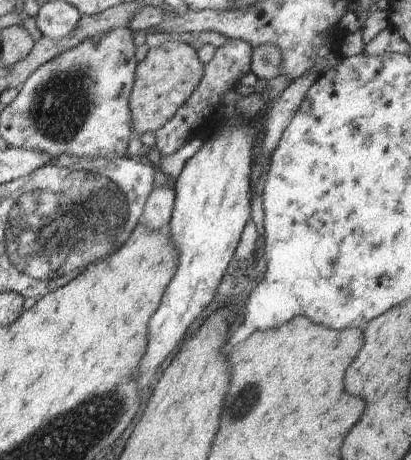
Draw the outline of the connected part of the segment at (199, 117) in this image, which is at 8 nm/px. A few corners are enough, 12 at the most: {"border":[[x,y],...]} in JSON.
{"border":[[234,37],[204,65],[201,82],[155,147],[173,154],[223,94],[250,72],[253,47]]}

